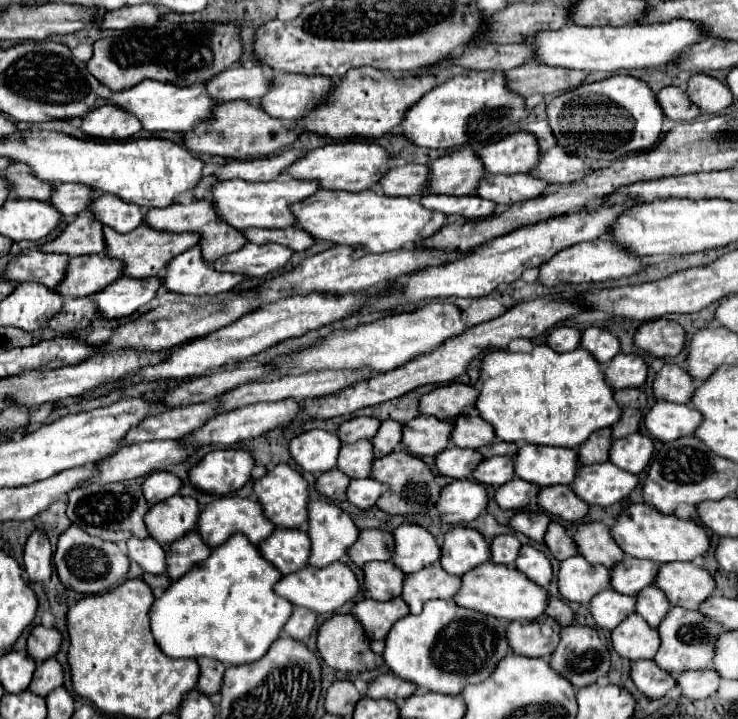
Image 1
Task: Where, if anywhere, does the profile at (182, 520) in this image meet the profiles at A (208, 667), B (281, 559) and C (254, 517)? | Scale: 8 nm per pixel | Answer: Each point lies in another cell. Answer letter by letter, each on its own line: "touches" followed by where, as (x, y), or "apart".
A: apart
B: apart
C: touches (198, 518)

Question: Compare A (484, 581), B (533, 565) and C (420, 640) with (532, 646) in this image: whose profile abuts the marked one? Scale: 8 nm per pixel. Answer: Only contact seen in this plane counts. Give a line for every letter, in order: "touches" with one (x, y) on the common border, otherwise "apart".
A: touches (527, 620)
B: apart
C: touches (507, 637)

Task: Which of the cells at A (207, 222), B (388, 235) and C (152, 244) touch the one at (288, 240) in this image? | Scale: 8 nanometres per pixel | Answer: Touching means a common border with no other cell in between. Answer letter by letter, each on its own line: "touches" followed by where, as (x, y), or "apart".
A: touches (242, 236)
B: touches (305, 232)
C: apart

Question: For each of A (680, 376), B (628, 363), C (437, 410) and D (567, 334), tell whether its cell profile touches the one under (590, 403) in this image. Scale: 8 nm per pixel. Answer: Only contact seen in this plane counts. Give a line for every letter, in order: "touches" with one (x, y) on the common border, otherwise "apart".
A: apart
B: touches (607, 381)
C: touches (477, 398)
D: touches (561, 352)

